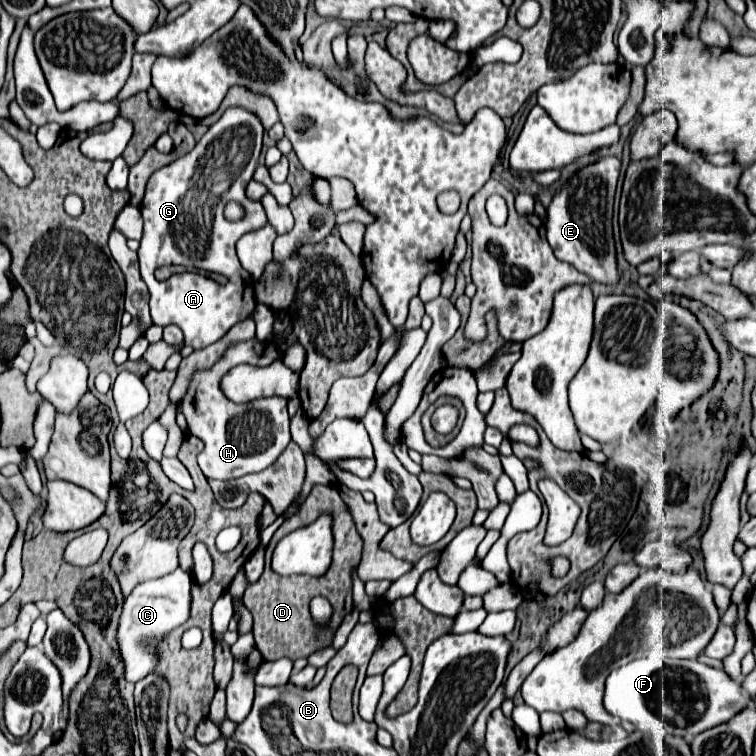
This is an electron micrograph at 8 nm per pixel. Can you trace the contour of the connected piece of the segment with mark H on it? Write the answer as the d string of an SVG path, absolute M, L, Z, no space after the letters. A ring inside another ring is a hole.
M257 338L231 344L223 356L209 368L197 370L189 378L189 388L181 400L181 412L187 418L189 434L203 440L205 448L197 456L197 464L207 478L229 480L241 478L251 472L265 470L291 442L287 400L281 396L257 398L245 404L235 404L219 390L221 376L237 364L273 364L279 358L279 346L275 340L259 342Z

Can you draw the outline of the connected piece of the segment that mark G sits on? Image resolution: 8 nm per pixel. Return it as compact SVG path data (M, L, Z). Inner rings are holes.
M229 108L191 152L153 172L141 202L145 232L139 246L139 262L141 276L147 276L147 284L155 284L155 288L161 284L155 280L155 272L147 272L147 268L177 264L205 272L219 272L227 278L241 266L235 254L235 242L243 234L267 224L263 206L245 196L245 186L257 168L261 138L263 126L255 114L243 108ZM231 200L237 200L243 206L245 214L241 220L231 222L225 218L223 210Z

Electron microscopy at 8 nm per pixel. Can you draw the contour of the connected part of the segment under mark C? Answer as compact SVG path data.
M177 568L175 572L147 580L143 584L137 584L129 596L125 596L123 612L117 626L117 644L119 644L119 656L125 666L125 680L137 682L143 676L147 676L153 666L157 664L157 656L153 650L145 648L141 640L153 638L159 640L165 634L169 634L173 628L181 626L189 618L189 606L191 606L191 576Z

